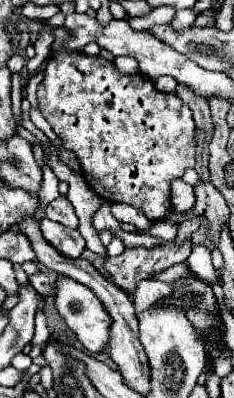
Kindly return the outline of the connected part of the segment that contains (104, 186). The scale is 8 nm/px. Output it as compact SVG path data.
M59 51L51 55L45 77L37 89L41 115L49 121L51 129L63 139L63 145L71 149L83 167L83 177L89 187L111 203L127 203L143 213L151 221L165 219L171 209L169 185L181 177L185 169L195 165L195 123L189 107L173 93L161 93L145 75L121 75L111 61L103 57L85 55L83 51Z

